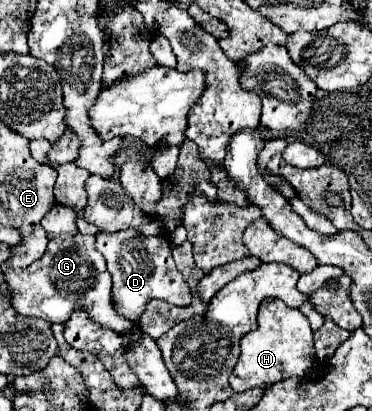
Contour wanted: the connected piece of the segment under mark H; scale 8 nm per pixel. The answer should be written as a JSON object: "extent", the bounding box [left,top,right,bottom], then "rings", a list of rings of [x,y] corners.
{"extent":[230,300,316,392],"rings":[[[270,300],[260,306],[258,328],[240,340],[240,350],[240,360],[230,374],[230,386],[234,392],[268,386],[292,376],[304,376],[316,360],[308,318],[300,310],[290,308],[278,300]]]}

